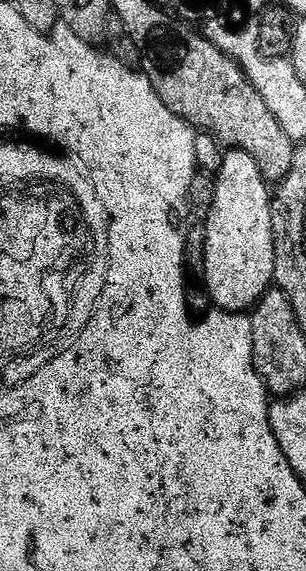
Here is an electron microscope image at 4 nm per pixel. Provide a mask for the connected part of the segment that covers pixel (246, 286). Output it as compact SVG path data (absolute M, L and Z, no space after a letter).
M238 150L225 154L213 206L205 220L205 284L220 311L241 314L269 292L279 251L274 244L271 188L255 158Z

